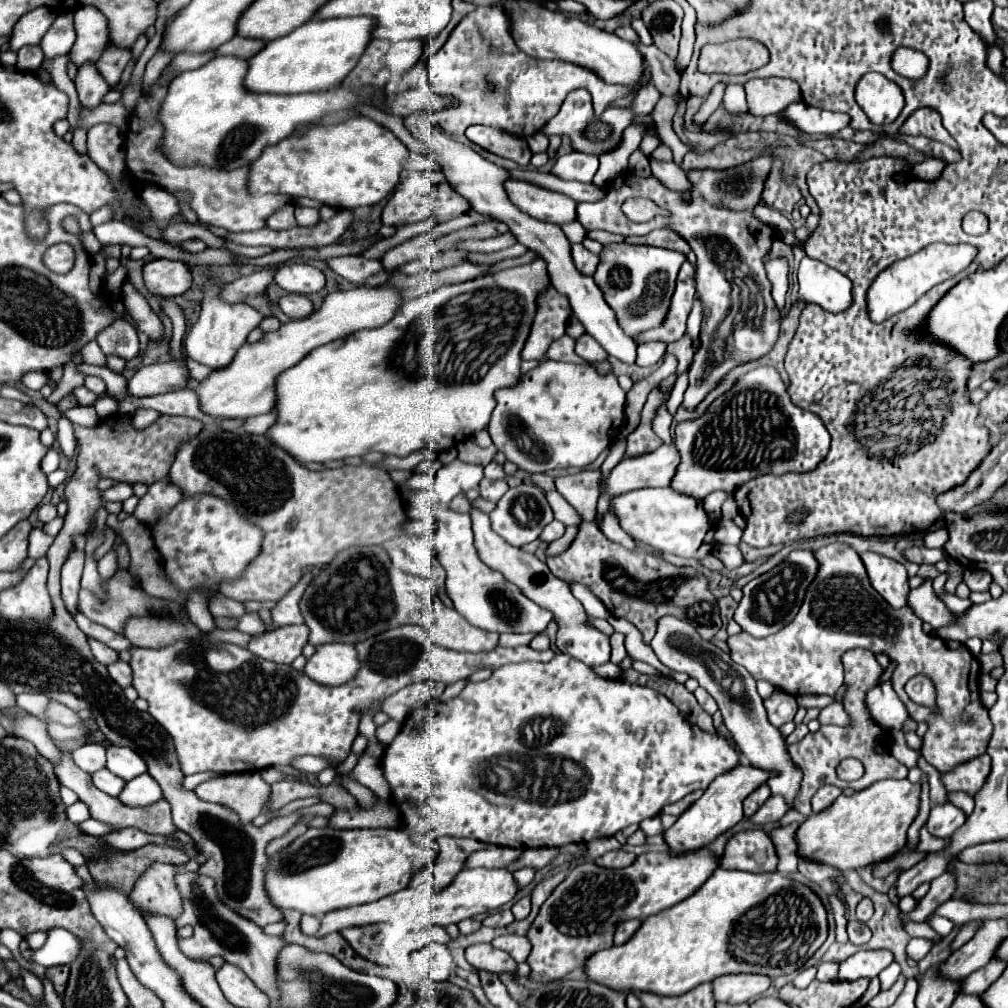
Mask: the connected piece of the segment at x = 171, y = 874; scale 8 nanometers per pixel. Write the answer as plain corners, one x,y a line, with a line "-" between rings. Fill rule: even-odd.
152,864
148,868
148,872
144,872
142,878
136,882
132,894
128,896
132,906
142,916
148,916
148,912
160,912
160,914
172,916
172,920
176,920
182,912
180,890
176,888
176,872
180,872
180,870
182,868
178,868
178,866
-
140,884
156,884
156,886
140,886

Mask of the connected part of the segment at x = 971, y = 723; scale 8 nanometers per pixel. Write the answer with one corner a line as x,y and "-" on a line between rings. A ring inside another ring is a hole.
840,542
828,544
820,550
816,550
816,558
820,562
820,572
818,572
816,580
810,584
804,604
802,604
800,612
796,614
796,618
792,620
792,624
782,628
778,634
768,636
768,638
760,638
760,640
748,636
746,632
742,632
738,636
730,636
728,646
730,646
732,660
738,662
740,666
744,666
756,680
766,680
786,694
792,694
792,696
804,696
804,694
835,696
838,688
844,682
841,657
846,650
860,646
860,648
870,648
876,654
878,652
886,654
892,662
896,662
890,682
892,682
892,688
896,690
898,698
904,702
908,716
912,716
912,720
916,720
916,722
927,722
929,725
928,731
922,738
920,754
934,768
938,768
942,774
964,764
966,760
974,760
976,756
982,756
986,752
988,740
992,736
992,722
988,718
988,708
980,700
980,686
978,686
980,664
978,664
976,656
972,656
964,644
946,642
942,638
924,634
922,622
916,618
916,614
908,606
906,606
906,612
894,610
870,586
870,580
868,580
868,574
864,570
860,556
848,544
840,544
-
916,674
924,674
934,682
936,694
938,694
938,698
936,698
938,714
934,714
932,708
918,706
918,704
910,702
910,698
906,696
904,684

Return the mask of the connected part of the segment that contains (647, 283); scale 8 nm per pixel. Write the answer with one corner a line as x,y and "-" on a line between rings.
608,244
600,254
600,264
594,272
594,280
604,294
604,300
614,310
616,320
626,336
636,340
636,332
646,332
664,322
668,302
676,286
676,274
686,260
680,252
668,252
664,248
648,248
634,244

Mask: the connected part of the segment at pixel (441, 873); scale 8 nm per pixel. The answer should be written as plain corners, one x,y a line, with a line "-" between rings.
440,838
440,854
432,866
434,872
434,884
430,892
440,892
440,888
446,888
454,876
462,870
468,856
476,850
488,848
488,844
478,840
466,840
466,838

